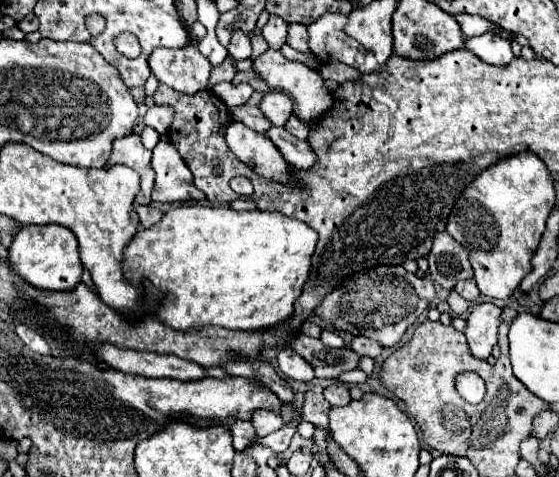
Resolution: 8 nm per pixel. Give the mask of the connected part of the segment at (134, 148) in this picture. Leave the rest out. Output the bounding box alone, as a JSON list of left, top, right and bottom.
[107,133,155,205]

